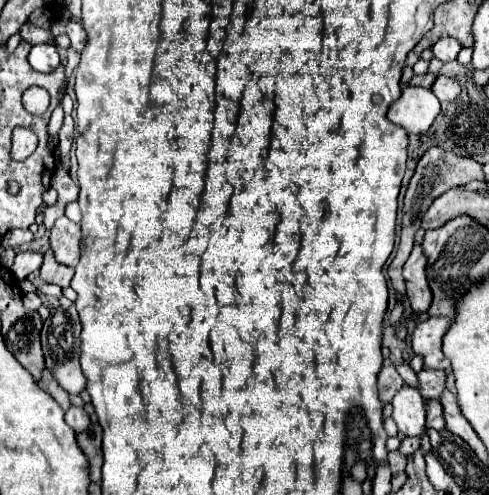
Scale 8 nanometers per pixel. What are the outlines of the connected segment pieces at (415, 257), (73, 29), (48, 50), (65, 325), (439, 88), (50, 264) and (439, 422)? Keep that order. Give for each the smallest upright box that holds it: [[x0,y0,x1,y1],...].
[[404,245,432,313],[66,21,86,51],[30,43,60,73],[40,307,88,395],[432,75,460,101],[40,249,74,287],[426,401,444,429]]

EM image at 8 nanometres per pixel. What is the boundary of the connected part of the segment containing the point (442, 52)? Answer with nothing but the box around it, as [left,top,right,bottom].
[432,37,462,63]

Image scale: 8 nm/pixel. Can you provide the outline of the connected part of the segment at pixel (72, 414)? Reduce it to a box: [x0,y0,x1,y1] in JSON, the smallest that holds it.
[66,405,90,433]

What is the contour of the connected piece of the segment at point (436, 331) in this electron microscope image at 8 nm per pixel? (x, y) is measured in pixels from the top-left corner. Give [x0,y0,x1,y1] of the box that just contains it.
[412,317,450,369]

